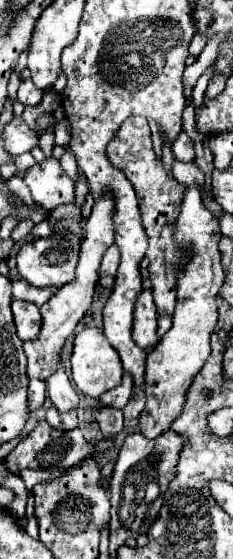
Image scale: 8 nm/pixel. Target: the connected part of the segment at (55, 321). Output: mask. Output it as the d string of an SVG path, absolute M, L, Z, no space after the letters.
M104 195L104 199L96 199L92 207L92 215L86 221L86 233L84 233L84 243L80 249L80 261L76 267L76 279L72 283L66 283L64 287L56 289L56 295L48 299L40 307L42 313L42 331L36 341L26 341L24 351L28 357L28 377L30 379L48 379L52 371L56 371L56 363L60 361L60 351L66 341L66 337L76 329L78 321L84 317L84 313L90 309L94 287L98 283L98 269L104 251L114 243L114 231L112 231L112 199Z

